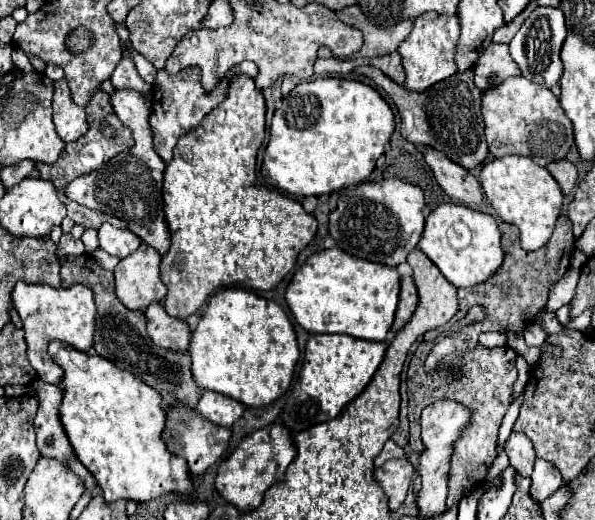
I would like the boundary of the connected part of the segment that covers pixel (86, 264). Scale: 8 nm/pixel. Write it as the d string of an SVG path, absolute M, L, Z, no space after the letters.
M81 254L79 258L77 256L61 258L61 286L71 286L75 282L89 286L93 290L93 298L97 304L97 326L95 326L95 334L93 334L93 350L99 356L111 360L115 366L139 376L145 384L155 388L167 404L181 400L185 404L189 404L191 408L195 408L203 390L193 380L189 354L187 352L179 354L173 350L157 348L149 340L147 330L145 330L143 312L133 312L117 300L113 272L103 270L97 262L91 260L89 254Z

